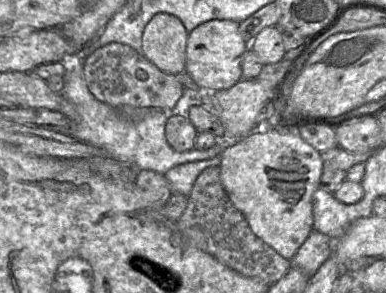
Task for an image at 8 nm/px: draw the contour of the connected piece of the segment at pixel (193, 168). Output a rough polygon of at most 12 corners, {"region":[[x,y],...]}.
{"region":[[220,156],[177,165],[164,176],[171,194],[189,196],[198,176]]}

